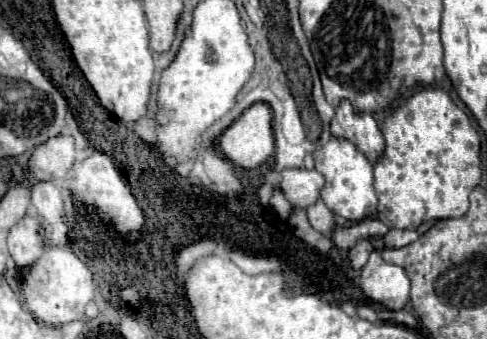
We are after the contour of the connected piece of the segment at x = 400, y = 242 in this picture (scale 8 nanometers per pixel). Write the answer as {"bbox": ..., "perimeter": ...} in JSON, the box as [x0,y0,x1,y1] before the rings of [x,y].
{"bbox":[385,230,419,248],"perimeter":[[[389,230],[385,234],[385,246],[387,248],[403,248],[411,242],[415,242],[419,234],[415,230]]]}

